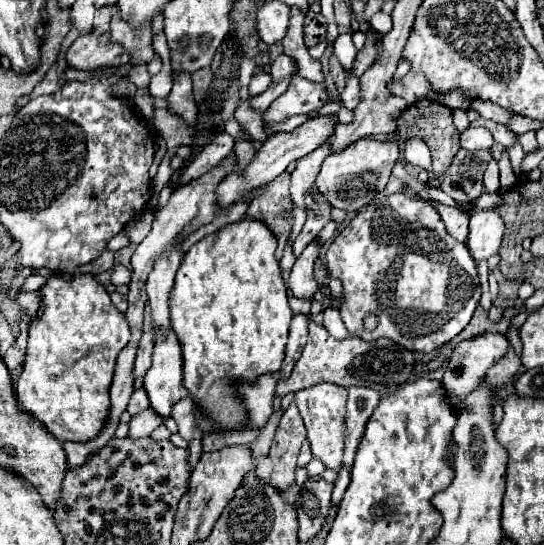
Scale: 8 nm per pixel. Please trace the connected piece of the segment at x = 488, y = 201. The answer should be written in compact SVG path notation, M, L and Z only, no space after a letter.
M499 189L493 193L483 192L476 200L476 205L474 209L469 212L469 215L473 215L473 213L477 213L479 211L494 208L503 203L502 191Z

